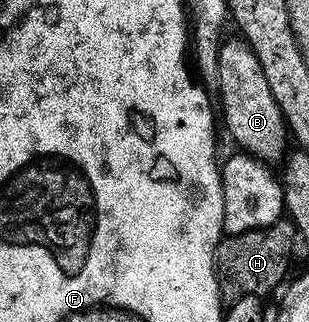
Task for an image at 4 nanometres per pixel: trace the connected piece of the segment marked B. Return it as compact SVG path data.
M228 39L223 40L221 45L218 46L218 55L219 55L219 65L220 65L220 85L217 91L216 97L217 100L222 100L222 113L220 109L220 117L226 120L226 129L230 132L230 137L235 141L237 148L239 150L245 151L250 154L251 157L255 157L257 161L265 161L267 163L275 163L274 161L281 162L283 158L287 156L288 148L286 149L286 141L288 142L288 130L287 124L282 116L281 109L276 103L276 99L273 98L272 90L268 87L267 76L264 75L264 67L260 65L260 59L257 58L257 55L250 49L250 44L247 43L245 39L237 39L238 41L228 41Z

